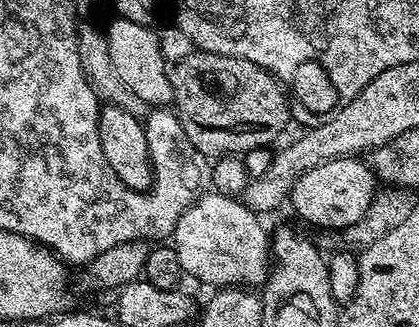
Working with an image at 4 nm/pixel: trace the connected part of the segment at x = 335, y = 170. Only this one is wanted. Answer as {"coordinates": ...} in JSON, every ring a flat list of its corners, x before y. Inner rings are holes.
{"coordinates":[[346,157,327,160,325,163,304,172,294,182,291,204,301,219,306,219,313,227,325,227,330,232,339,233,345,227,355,225,373,201,379,190,379,180,368,162,360,163,360,158]]}

